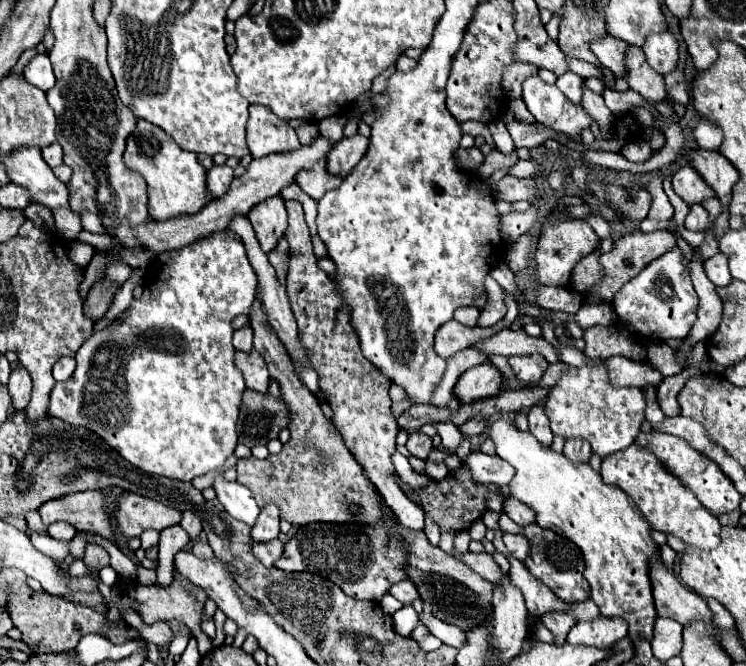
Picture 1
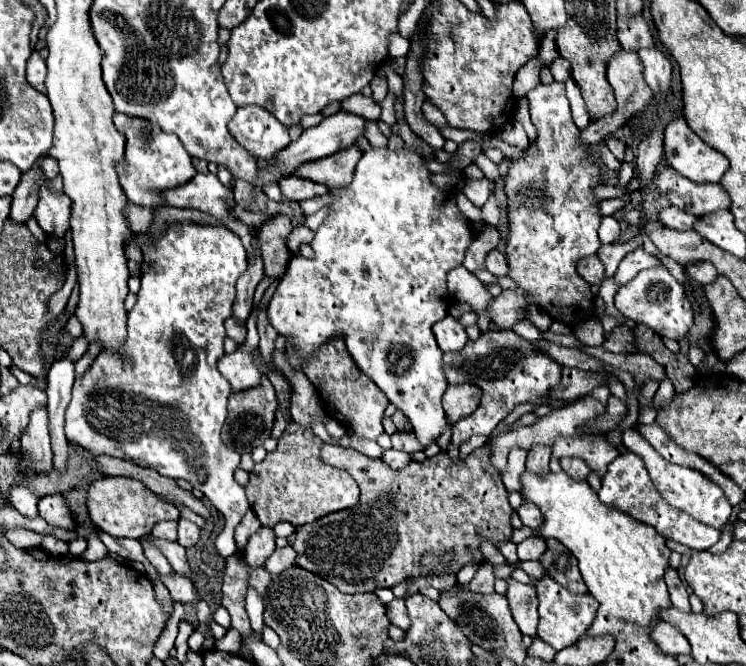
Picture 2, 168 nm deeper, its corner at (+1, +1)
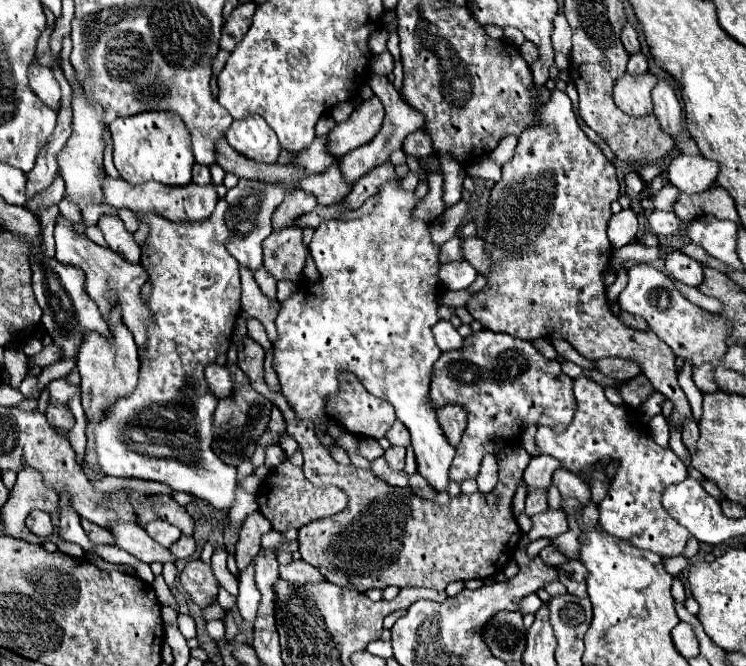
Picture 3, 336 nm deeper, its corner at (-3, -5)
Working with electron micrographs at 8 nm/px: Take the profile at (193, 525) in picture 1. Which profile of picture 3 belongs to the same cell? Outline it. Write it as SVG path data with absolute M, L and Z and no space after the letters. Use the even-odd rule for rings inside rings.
M182 535L182 537L178 539L178 543L174 543L174 545L170 547L170 553L172 553L176 559L190 557L194 551L196 551L196 541L194 541L194 537L186 537L186 535Z

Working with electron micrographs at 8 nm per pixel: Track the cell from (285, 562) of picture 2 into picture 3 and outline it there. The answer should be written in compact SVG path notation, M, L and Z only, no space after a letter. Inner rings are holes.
M292 561L290 565L280 567L280 579L294 583L294 585L306 585L306 583L320 583L326 581L324 575L320 575L318 569L312 565L306 565L306 561Z

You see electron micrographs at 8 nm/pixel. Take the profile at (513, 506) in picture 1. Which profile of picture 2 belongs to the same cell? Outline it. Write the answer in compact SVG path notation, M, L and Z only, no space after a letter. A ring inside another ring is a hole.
M524 501L524 503L518 507L516 513L520 515L520 521L522 521L524 525L532 527L532 529L538 529L538 525L542 523L542 513L540 513L540 509L538 509L534 503Z

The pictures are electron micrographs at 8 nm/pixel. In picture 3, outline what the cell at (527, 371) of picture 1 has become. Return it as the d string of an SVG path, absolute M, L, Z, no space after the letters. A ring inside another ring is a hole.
M490 329L472 333L460 349L440 355L432 369L430 401L434 407L456 403L468 413L468 425L450 467L450 479L456 483L476 479L484 455L498 455L512 447L516 435L528 425L546 425L562 433L570 425L576 407L572 379L562 373L558 361L540 355L530 341Z

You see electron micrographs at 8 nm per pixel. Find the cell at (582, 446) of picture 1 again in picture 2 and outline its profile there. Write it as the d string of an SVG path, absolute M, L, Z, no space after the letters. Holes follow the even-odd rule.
M562 457L562 459L560 459L560 465L562 465L562 469L564 469L566 473L570 473L570 477L574 477L574 479L586 479L588 473L590 473L586 461L580 459L580 457Z

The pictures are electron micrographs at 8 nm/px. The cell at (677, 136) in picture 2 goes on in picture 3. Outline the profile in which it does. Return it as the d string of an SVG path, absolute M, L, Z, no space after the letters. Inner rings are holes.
M678 155L672 159L672 185L682 193L706 191L718 175L718 165L706 157Z

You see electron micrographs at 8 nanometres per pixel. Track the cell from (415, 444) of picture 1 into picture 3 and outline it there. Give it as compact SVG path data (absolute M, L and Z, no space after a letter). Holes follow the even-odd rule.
M390 447L390 449L384 453L384 459L388 461L390 469L402 471L402 469L404 469L404 455L406 455L406 449L404 449L404 447Z

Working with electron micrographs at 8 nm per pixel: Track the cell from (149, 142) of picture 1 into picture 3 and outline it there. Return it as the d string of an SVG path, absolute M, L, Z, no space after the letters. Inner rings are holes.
M146 111L132 117L118 117L110 123L110 133L114 141L114 165L122 179L128 183L146 183L146 181L158 181L164 185L188 185L192 179L192 165L194 165L194 153L192 153L192 137L184 121L172 113L172 111Z

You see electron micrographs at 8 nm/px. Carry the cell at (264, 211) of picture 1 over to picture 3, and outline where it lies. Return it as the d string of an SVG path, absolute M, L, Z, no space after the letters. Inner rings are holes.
M290 227L272 231L264 241L264 267L280 281L300 281L308 247L302 243L302 229Z

